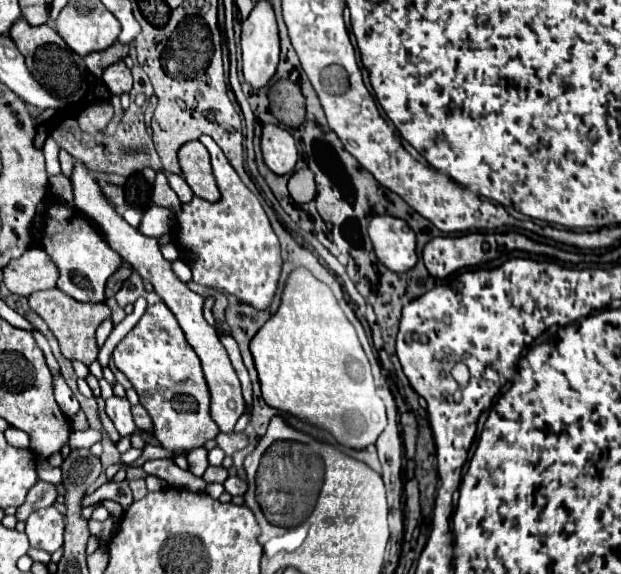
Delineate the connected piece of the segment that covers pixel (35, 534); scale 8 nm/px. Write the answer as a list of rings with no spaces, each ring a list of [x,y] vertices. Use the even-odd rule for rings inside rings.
[[[49,507],[51,517],[49,517],[49,525],[27,525],[25,527],[25,535],[29,537],[31,547],[43,549],[47,553],[55,553],[61,545],[63,545],[63,515],[55,509]]]

